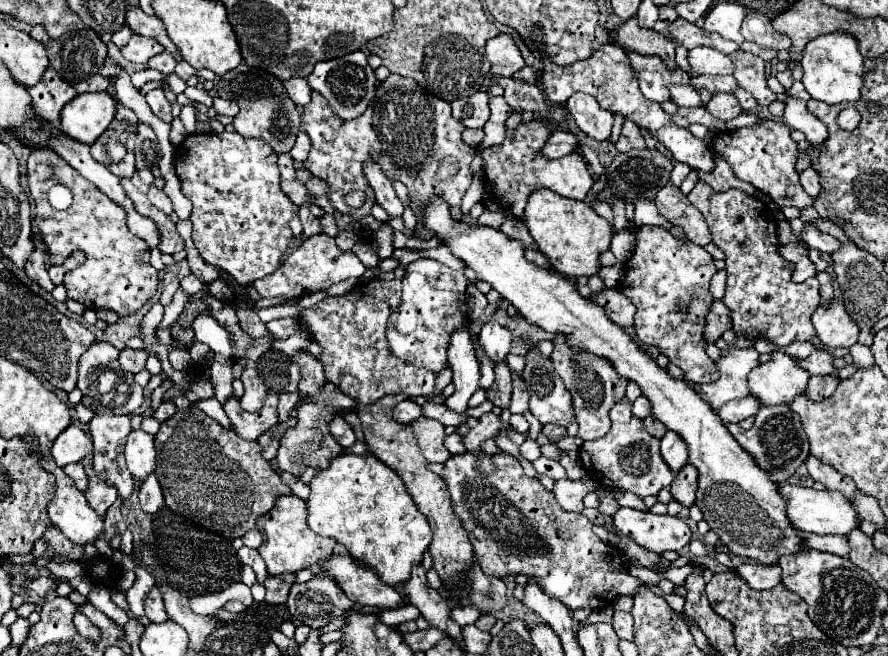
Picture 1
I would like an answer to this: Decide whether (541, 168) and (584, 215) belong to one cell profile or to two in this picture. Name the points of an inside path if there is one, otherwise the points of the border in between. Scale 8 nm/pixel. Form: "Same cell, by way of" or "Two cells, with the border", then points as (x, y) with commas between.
Two cells, with the border (523, 219), (528, 197), (536, 189), (548, 188), (562, 197), (587, 201)

